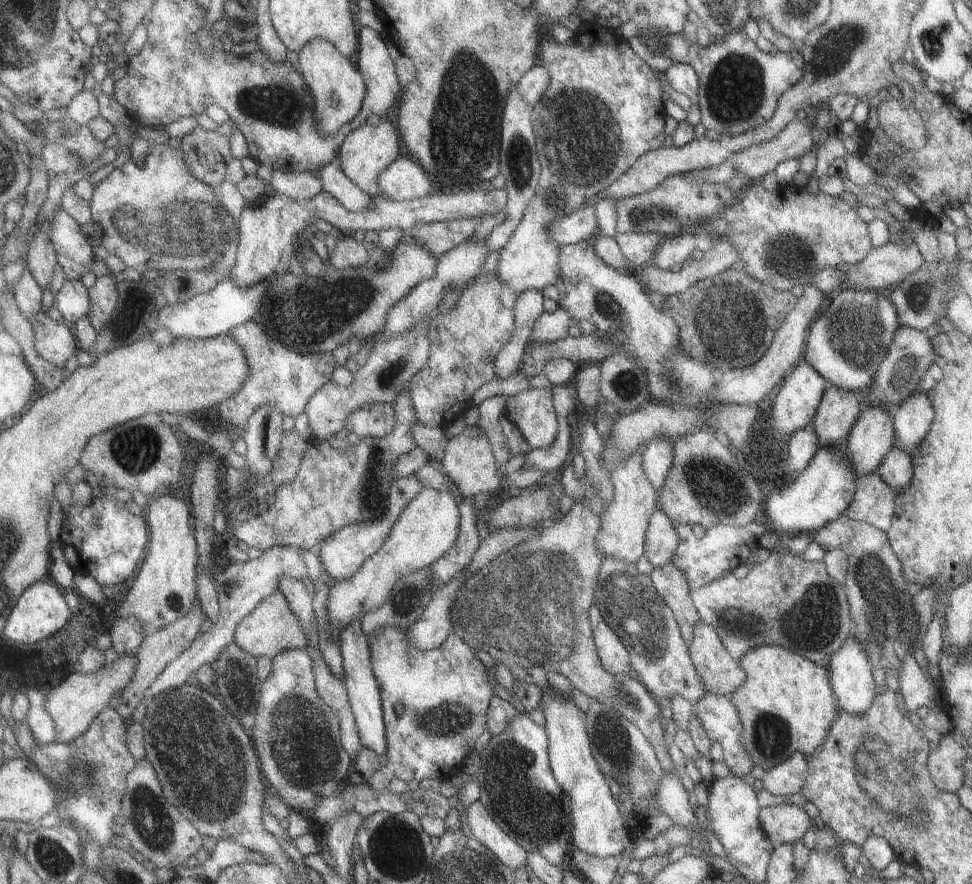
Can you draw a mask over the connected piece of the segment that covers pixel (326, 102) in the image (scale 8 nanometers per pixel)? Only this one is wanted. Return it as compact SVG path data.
M317 40L310 42L300 52L299 66L308 88L316 100L316 118L318 130L330 138L343 133L344 127L354 121L362 112L369 94L369 84L358 68L356 60L346 58L338 46L330 40Z

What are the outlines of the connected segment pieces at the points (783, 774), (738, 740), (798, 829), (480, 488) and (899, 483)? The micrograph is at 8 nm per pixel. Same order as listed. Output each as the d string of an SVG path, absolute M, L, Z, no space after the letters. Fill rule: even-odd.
M794 752L774 768L764 770L762 789L772 795L786 797L800 793L808 777L808 762L808 756Z
M706 693L693 709L710 741L722 746L723 762L733 777L749 774L755 765L742 746L742 722L730 696Z
M781 803L779 806L762 808L759 812L762 830L772 840L775 848L798 842L809 829L817 825L804 808L796 804Z
M478 425L469 426L464 434L451 440L440 466L458 484L458 488L464 492L464 497L474 497L478 492L484 492L484 490L490 493L492 490L500 488L500 484L504 480L504 472L498 466L492 450L490 450L490 442Z
M893 447L880 462L876 472L880 480L890 486L890 490L896 490L896 494L900 494L902 490L906 490L906 486L910 486L913 474L912 458L904 450Z

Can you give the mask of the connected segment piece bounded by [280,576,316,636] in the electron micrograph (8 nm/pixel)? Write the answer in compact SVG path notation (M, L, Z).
M294 576L286 577L281 583L280 590L290 600L290 606L301 616L306 626L306 635L312 636L312 620L316 618L316 610L314 596L310 594L310 590L304 586L301 579Z

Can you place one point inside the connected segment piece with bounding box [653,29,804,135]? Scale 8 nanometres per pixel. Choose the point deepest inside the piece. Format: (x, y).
(739, 86)

